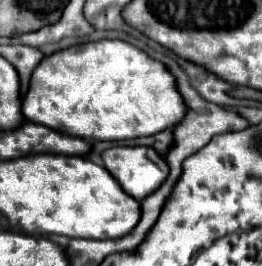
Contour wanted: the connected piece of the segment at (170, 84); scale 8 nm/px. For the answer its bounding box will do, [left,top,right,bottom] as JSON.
[22,39,186,141]

